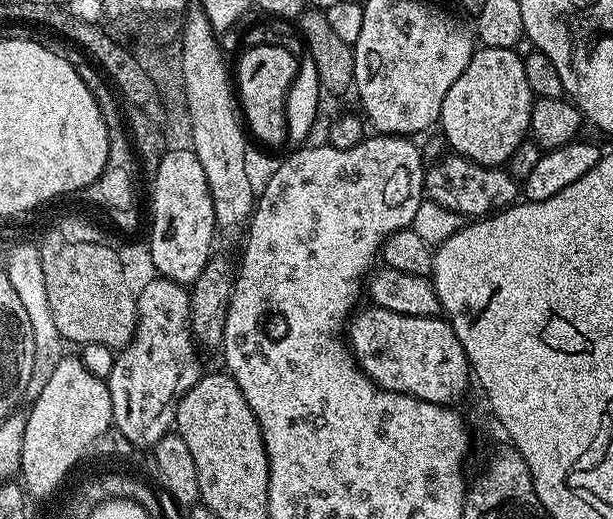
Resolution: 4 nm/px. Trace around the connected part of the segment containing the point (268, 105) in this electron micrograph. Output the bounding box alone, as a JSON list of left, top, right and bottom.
[235,46,298,148]

